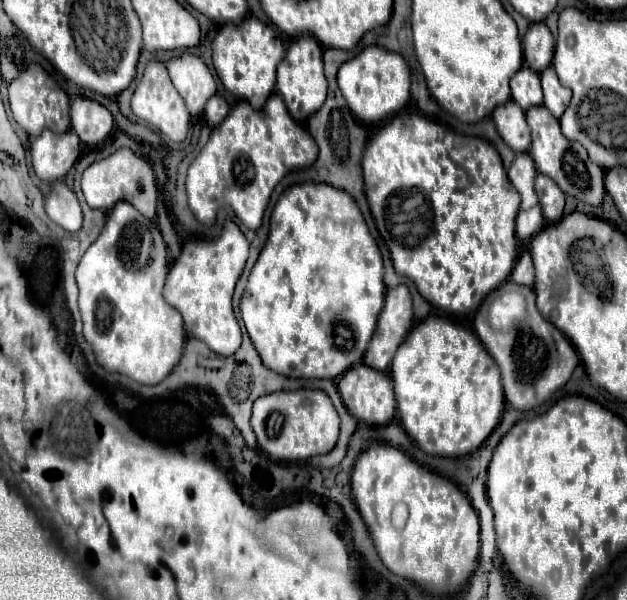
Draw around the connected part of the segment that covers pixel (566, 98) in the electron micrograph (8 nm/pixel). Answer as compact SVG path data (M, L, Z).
M552 64L540 72L540 78L542 78L542 90L544 90L544 106L556 116L560 118L564 108L568 106L570 102L570 88L560 84L558 76L556 76L556 70L552 68Z

